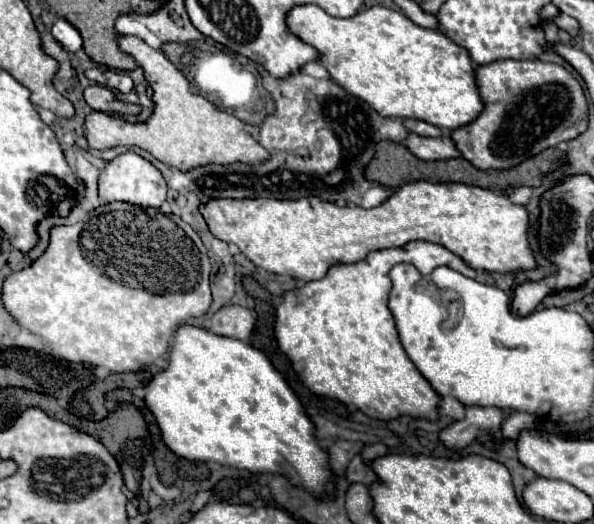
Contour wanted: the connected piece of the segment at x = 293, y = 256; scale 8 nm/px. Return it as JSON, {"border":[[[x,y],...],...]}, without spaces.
{"border":[[[414,181],[396,189],[384,203],[372,209],[364,207],[338,207],[336,203],[322,201],[316,195],[302,199],[210,199],[200,207],[202,217],[208,223],[212,235],[226,243],[238,245],[238,249],[260,269],[274,275],[288,275],[302,281],[322,279],[330,265],[334,263],[356,263],[364,259],[374,249],[386,247],[402,247],[408,241],[420,239],[446,247],[454,255],[458,255],[468,267],[484,269],[484,271],[516,271],[516,269],[532,269],[536,267],[534,257],[528,247],[526,227],[528,227],[528,211],[522,205],[508,201],[506,195],[496,195],[488,189],[462,185],[462,183],[430,183],[430,181]]]}

